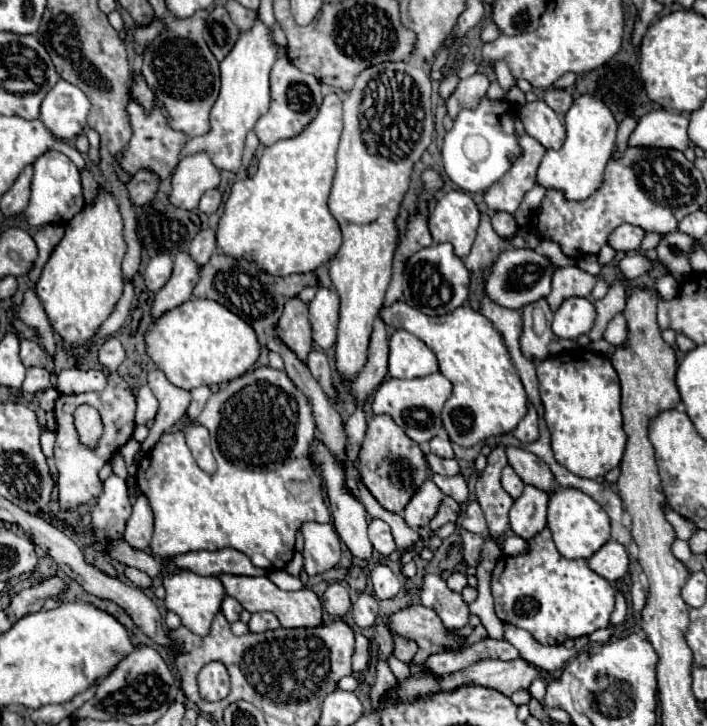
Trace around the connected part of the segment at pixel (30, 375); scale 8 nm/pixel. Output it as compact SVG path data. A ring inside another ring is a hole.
M29 367L27 369L27 377L23 383L23 391L27 393L39 393L45 391L49 387L49 371L47 369L39 369L39 367Z

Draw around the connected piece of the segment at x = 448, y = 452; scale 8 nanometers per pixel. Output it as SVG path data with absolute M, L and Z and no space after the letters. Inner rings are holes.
M433 437L427 445L429 451L433 451L435 455L439 457L445 457L445 459L453 459L453 449L451 449L451 441L445 439L445 437Z

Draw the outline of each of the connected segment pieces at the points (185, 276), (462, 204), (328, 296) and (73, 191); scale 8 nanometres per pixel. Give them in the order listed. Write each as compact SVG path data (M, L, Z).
M185 251L177 253L173 275L155 297L153 317L159 317L165 311L171 311L173 307L179 307L181 303L185 303L191 297L191 291L197 281L199 281L199 265L191 259L189 253Z
M463 191L445 193L429 217L429 231L435 243L453 243L459 257L467 257L477 235L479 209Z
M319 287L315 299L309 303L309 321L313 325L313 341L321 349L333 347L339 321L339 295L331 289Z
M49 151L33 163L33 171L35 175L31 183L31 201L23 213L27 223L35 227L49 225L49 223L57 223L57 225L69 223L85 207L83 191L81 191L81 177L75 163L59 151Z

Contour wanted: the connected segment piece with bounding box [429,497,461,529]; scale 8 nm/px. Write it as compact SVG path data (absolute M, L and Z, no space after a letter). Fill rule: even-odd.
M445 497L445 499L441 501L441 507L439 507L437 515L431 519L429 529L439 529L441 525L445 525L445 523L449 523L449 521L457 521L459 513L461 513L461 505L459 505L455 499Z

